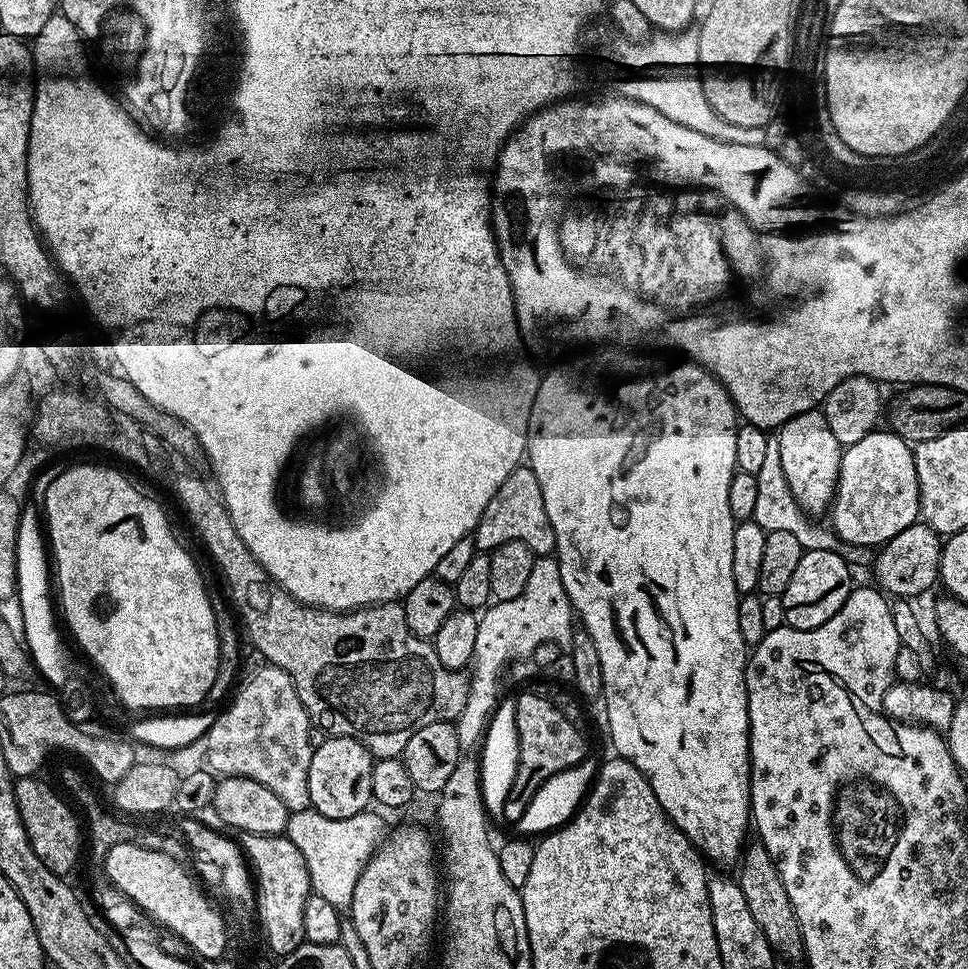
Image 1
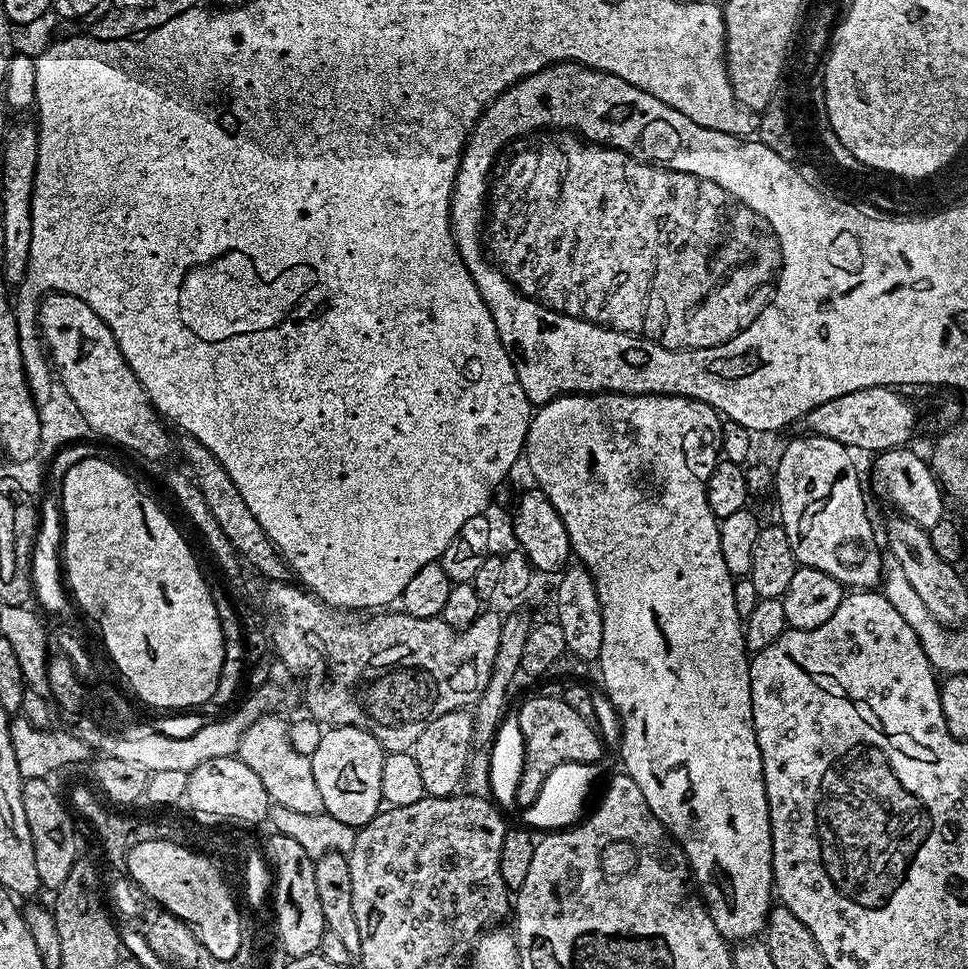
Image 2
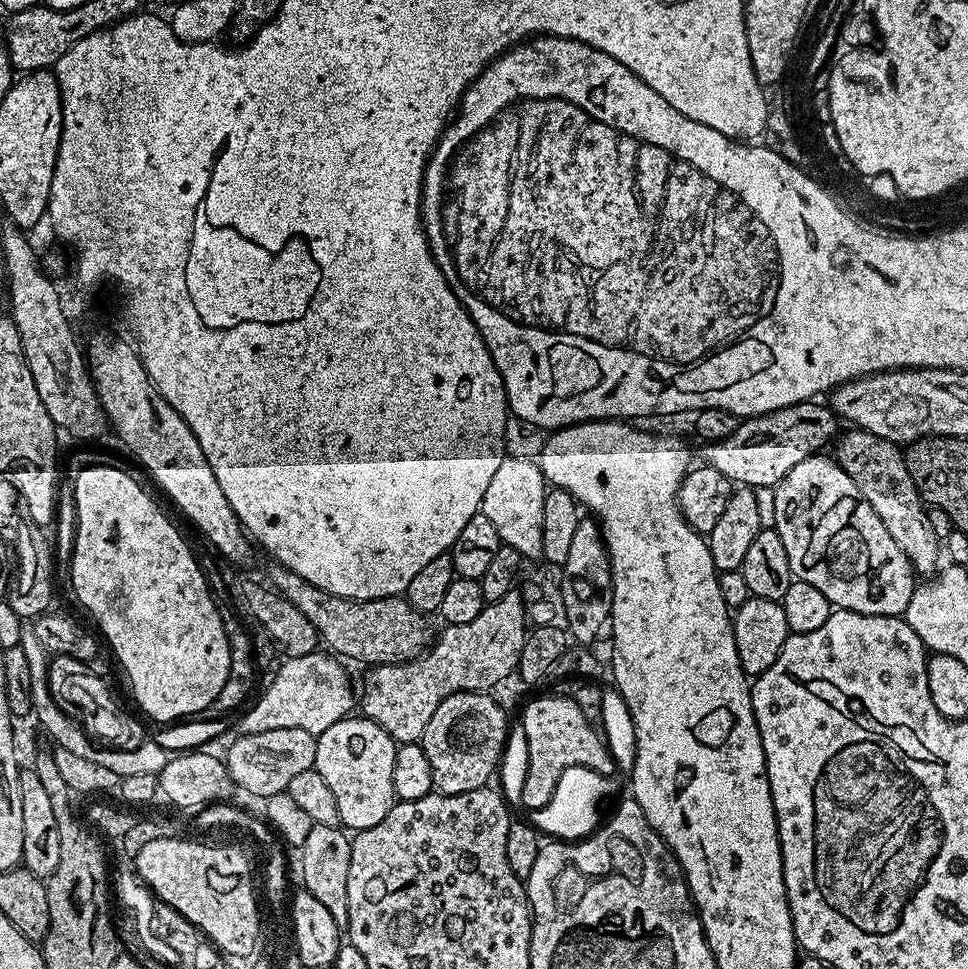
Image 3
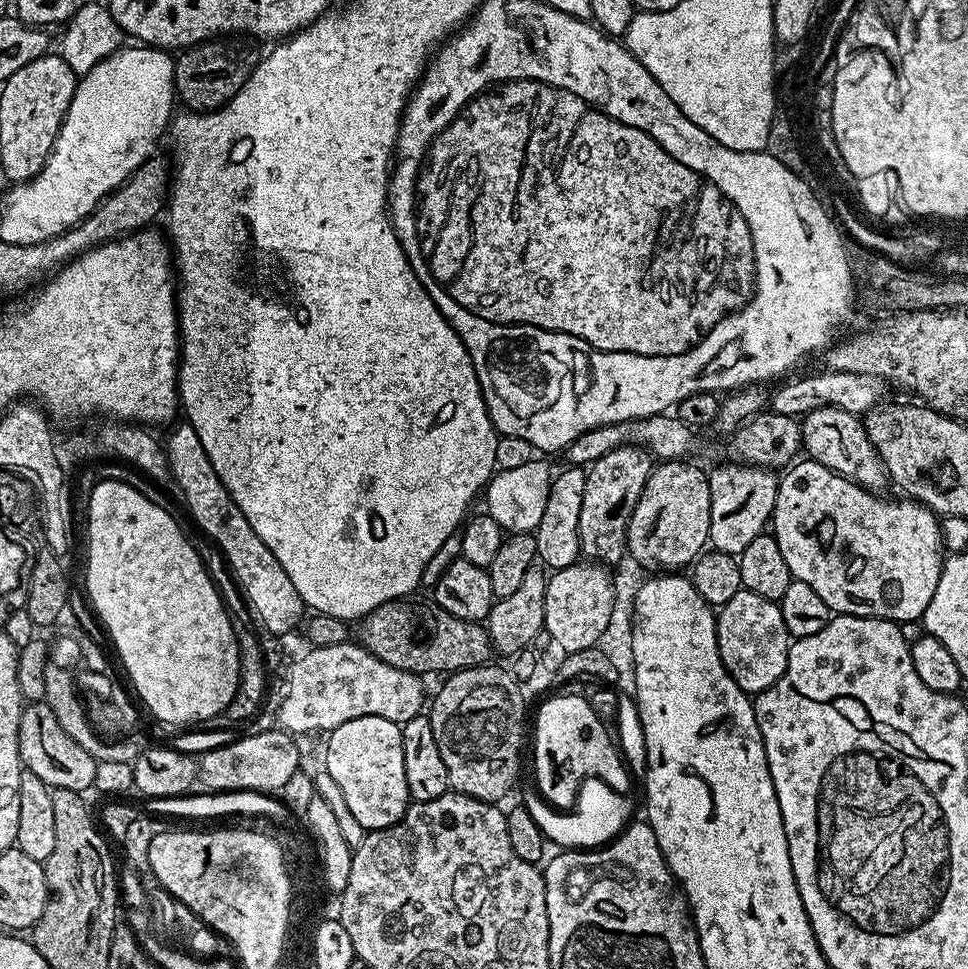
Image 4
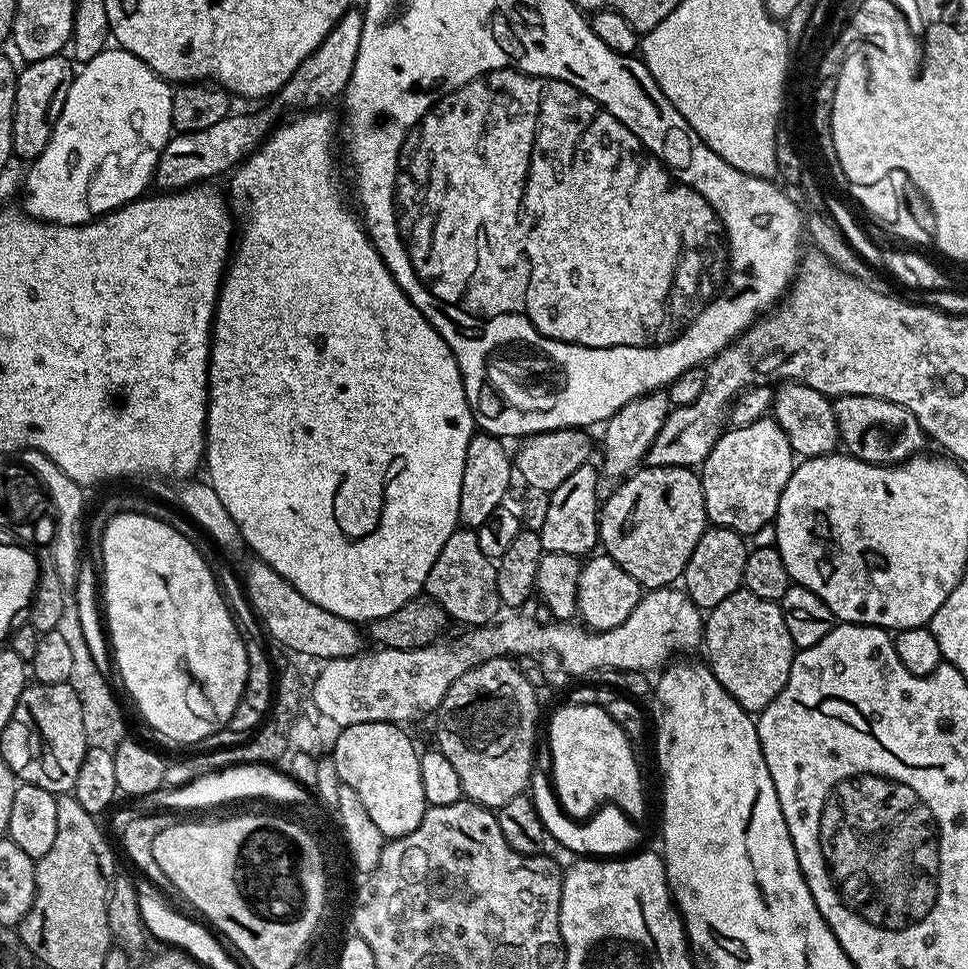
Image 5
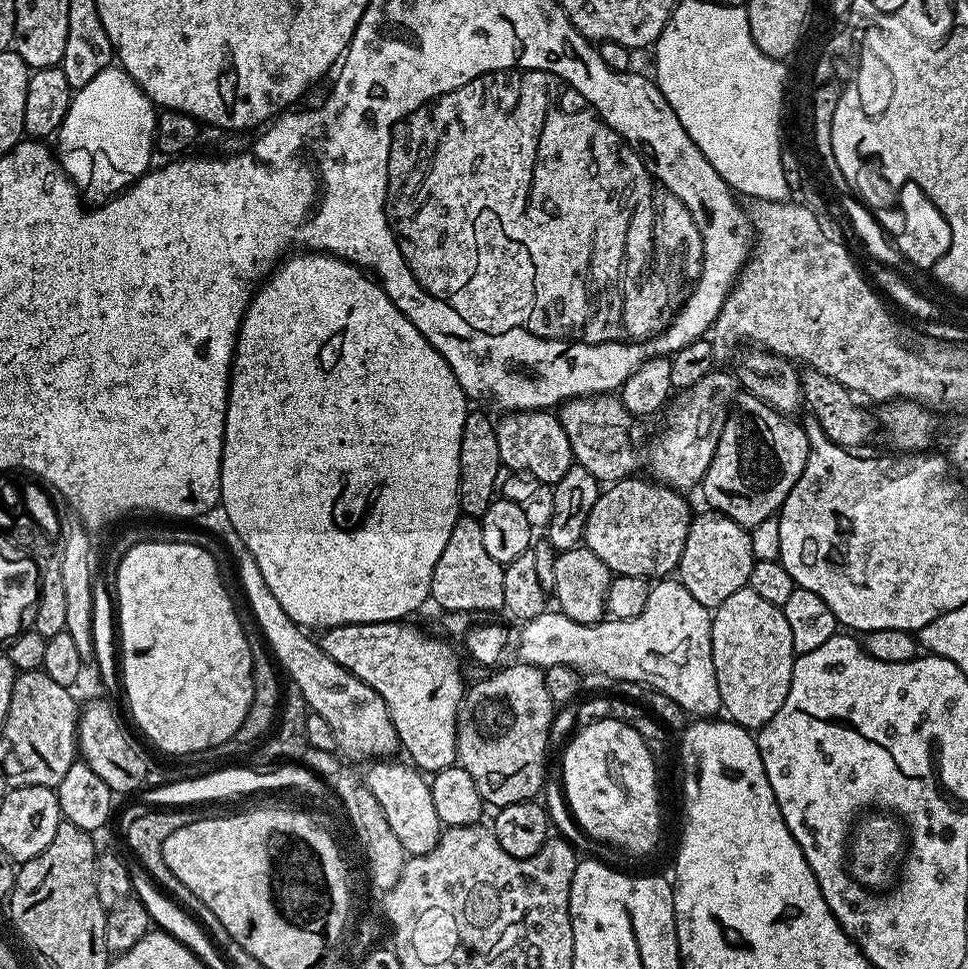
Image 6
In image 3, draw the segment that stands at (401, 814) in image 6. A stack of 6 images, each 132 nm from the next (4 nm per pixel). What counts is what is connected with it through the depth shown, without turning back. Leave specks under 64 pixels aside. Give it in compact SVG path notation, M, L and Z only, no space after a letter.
M347 716L317 735L314 768L334 791L341 825L357 832L382 822L396 802L393 772L398 746L380 724L365 716L354 717Z

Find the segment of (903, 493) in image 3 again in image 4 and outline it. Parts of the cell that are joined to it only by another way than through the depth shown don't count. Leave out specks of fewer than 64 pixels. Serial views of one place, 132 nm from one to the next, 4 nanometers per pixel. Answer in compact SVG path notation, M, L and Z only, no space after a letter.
M826 406L825 408L808 412L800 420L800 438L807 459L826 466L830 471L837 472L842 478L846 478L850 482L862 486L868 492L880 494L885 491L883 489L884 487L889 487L890 481L886 466L882 462L878 450L874 450L874 446L870 442L870 438L864 429L864 421L857 413L847 412L841 408L835 408L834 406Z

